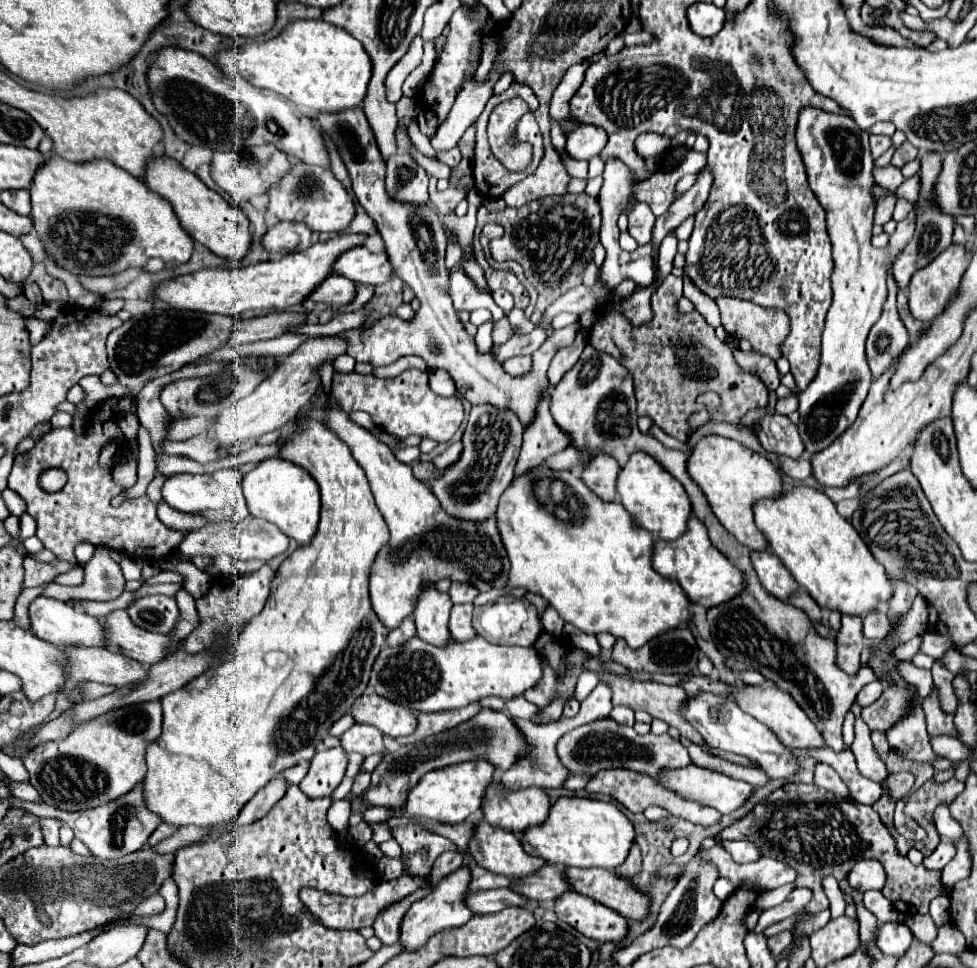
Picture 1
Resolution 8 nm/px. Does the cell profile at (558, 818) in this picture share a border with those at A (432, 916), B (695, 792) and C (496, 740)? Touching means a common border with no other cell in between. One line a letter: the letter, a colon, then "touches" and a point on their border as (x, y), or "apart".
A: apart
B: apart
C: apart

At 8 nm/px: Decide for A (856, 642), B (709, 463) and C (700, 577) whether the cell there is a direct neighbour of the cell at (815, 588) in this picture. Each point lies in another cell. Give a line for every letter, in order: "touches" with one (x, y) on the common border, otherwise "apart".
A: touches (852, 615)
B: touches (754, 519)
C: apart

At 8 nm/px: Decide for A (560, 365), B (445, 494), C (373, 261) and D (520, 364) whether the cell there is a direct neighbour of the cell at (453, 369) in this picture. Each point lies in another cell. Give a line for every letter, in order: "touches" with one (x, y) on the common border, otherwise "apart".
A: touches (555, 354)
B: touches (504, 408)
C: touches (391, 263)
D: touches (519, 374)

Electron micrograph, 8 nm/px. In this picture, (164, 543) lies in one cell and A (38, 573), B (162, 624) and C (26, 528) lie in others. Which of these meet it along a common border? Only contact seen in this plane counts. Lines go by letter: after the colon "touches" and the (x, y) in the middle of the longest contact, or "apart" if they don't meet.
A: touches (67, 561)
B: apart
C: touches (33, 519)

